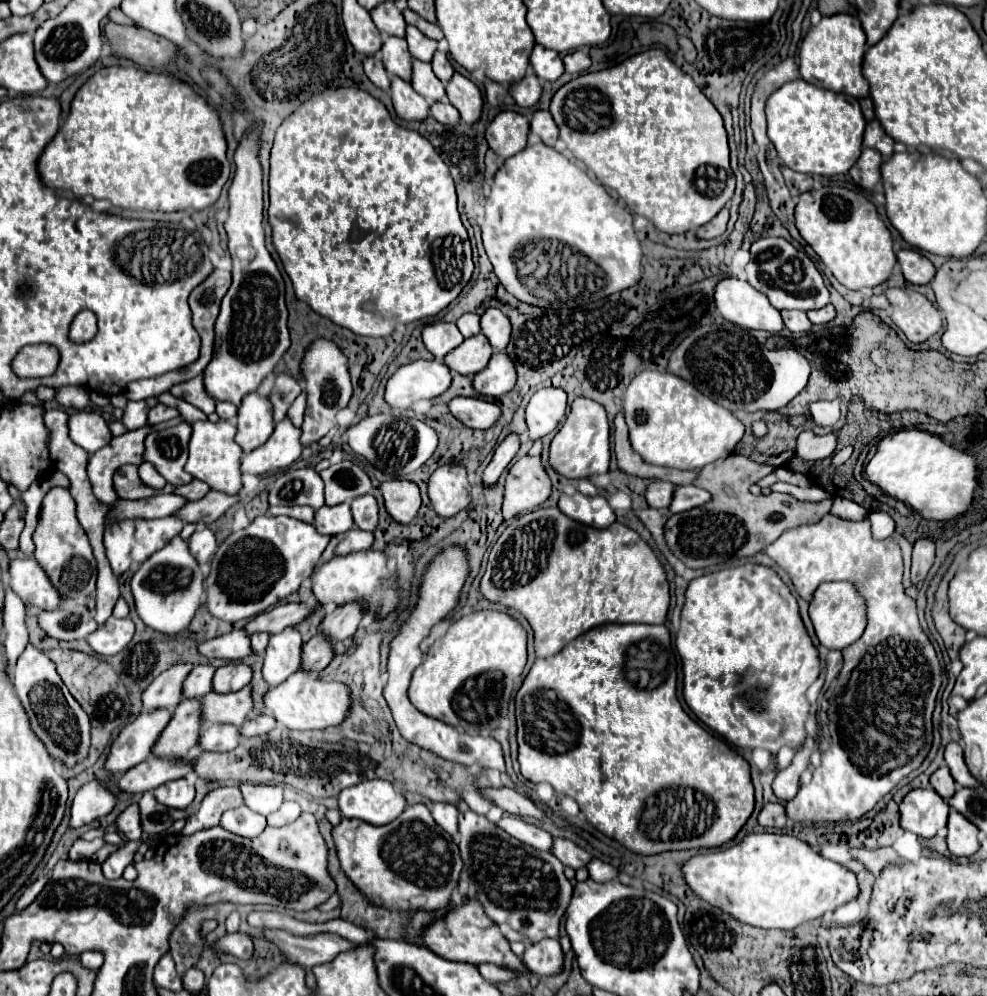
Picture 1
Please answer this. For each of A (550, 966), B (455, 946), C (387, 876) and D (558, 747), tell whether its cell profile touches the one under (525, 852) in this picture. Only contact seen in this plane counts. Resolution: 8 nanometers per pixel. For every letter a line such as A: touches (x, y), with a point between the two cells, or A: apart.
A: touches (543, 938)
B: touches (484, 911)
C: touches (460, 855)
D: apart

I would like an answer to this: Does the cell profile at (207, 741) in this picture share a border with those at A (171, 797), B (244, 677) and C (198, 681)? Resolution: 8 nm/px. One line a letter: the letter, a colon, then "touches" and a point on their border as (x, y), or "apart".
A: apart
B: apart
C: apart

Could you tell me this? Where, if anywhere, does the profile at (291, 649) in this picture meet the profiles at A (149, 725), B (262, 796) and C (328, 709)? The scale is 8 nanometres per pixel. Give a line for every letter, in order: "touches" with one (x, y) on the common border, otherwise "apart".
A: apart
B: apart
C: touches (285, 679)

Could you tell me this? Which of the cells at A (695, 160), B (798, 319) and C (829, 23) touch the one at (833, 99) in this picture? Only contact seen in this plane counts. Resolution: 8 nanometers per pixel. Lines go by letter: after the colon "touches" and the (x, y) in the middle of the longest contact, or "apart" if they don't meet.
A: apart
B: apart
C: touches (828, 89)

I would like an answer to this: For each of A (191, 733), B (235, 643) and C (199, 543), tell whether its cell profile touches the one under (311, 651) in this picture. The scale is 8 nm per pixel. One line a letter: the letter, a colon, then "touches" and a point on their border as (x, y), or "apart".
A: apart
B: apart
C: apart

